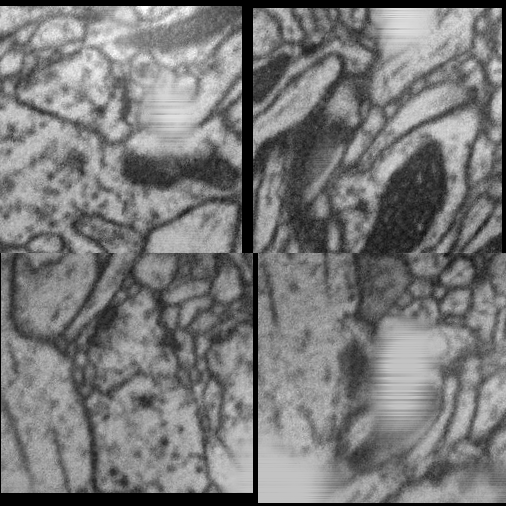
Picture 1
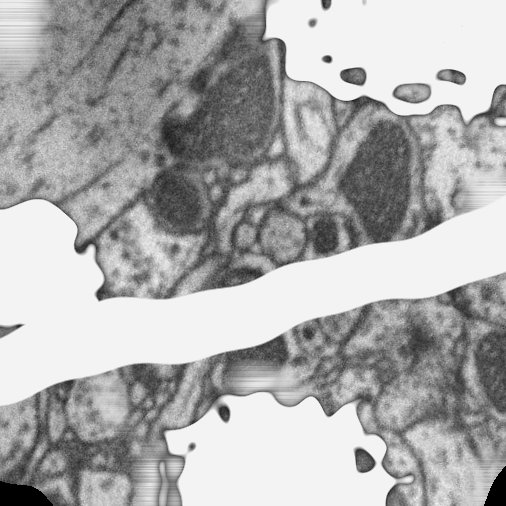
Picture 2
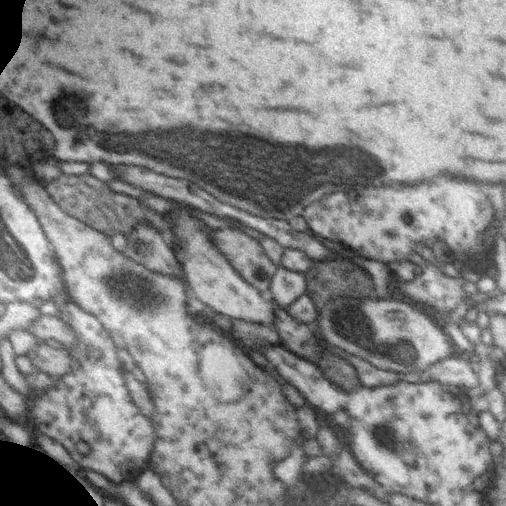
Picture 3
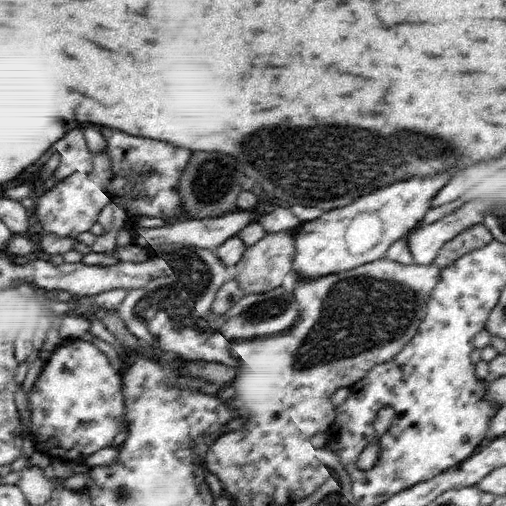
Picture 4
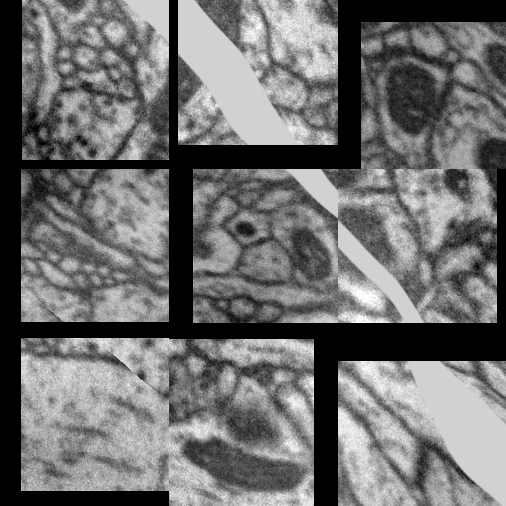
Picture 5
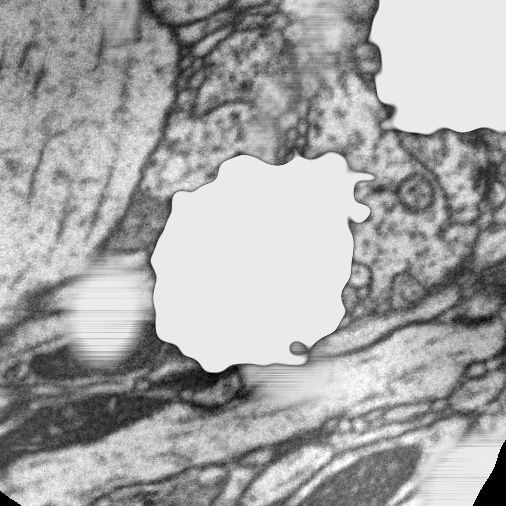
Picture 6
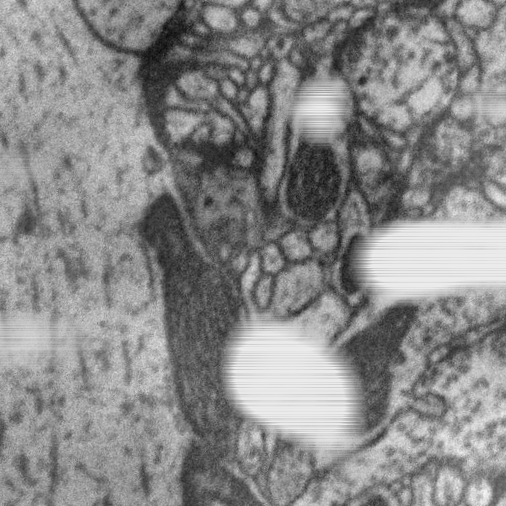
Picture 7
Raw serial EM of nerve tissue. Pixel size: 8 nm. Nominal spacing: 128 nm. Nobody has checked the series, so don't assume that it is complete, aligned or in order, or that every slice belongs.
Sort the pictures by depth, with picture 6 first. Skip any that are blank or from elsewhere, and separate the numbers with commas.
6, 1, 5, 2, 4, 7, 3

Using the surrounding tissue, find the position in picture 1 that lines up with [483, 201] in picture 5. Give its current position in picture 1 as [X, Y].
[355, 237]

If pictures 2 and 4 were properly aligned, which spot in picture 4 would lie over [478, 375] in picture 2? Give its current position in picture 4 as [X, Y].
[315, 500]

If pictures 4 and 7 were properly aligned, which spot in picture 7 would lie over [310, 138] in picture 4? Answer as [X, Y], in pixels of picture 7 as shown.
[179, 335]

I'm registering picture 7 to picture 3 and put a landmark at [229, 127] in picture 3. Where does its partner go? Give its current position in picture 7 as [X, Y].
[173, 358]

